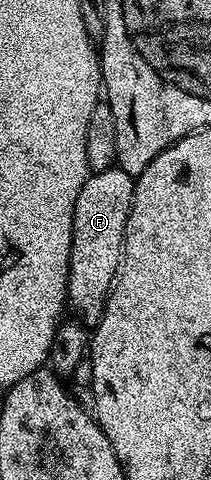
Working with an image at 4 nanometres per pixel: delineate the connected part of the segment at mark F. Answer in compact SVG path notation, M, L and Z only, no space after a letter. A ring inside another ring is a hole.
M116 165L105 171L94 171L83 185L79 201L75 201L67 303L89 325L96 325L101 319L109 290L117 278L121 253L125 250L125 226L131 213L134 182L134 176Z

